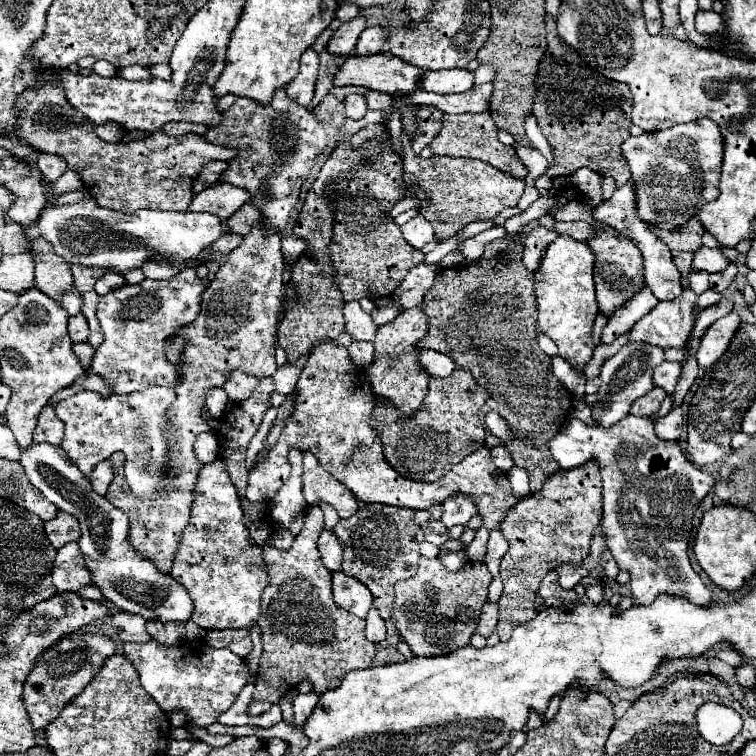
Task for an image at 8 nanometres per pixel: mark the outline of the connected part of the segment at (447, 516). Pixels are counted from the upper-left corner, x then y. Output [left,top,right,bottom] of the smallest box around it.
[441,496,475,528]

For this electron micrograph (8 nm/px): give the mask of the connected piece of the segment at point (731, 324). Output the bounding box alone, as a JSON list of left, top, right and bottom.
[695,310,741,368]

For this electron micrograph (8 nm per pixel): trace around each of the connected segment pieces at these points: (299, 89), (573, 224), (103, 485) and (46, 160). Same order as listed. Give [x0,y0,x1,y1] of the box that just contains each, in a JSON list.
[[285,48,319,106],[555,221,595,242],[89,460,113,496],[37,154,67,182]]

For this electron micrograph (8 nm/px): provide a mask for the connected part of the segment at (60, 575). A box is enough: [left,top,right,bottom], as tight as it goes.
[51,542,93,592]

